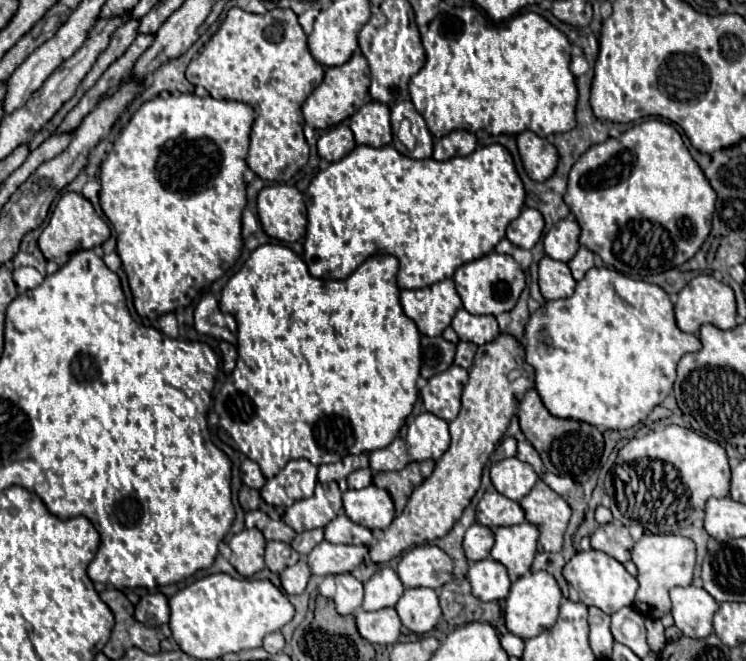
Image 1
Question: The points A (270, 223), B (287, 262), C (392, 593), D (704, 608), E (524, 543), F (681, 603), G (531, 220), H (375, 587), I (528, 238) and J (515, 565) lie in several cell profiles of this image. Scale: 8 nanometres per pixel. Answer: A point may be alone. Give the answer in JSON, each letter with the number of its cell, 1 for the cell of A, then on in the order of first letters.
{"A":1,"B":2,"C":3,"D":4,"E":5,"F":4,"G":6,"H":3,"I":6,"J":5}

